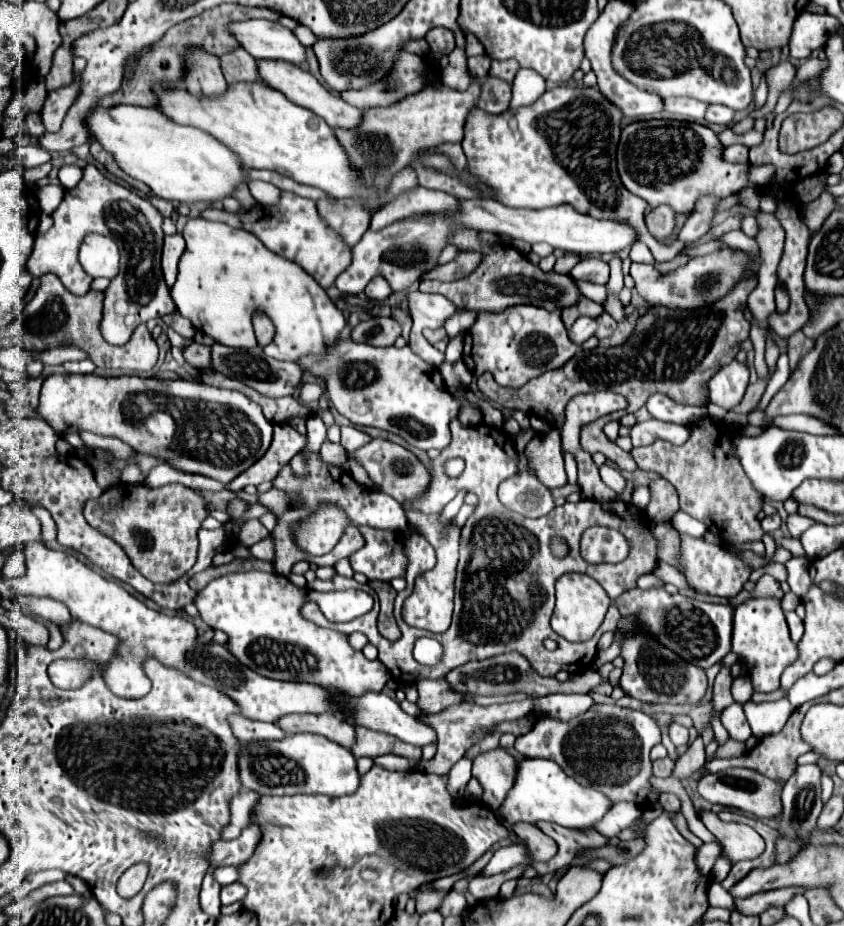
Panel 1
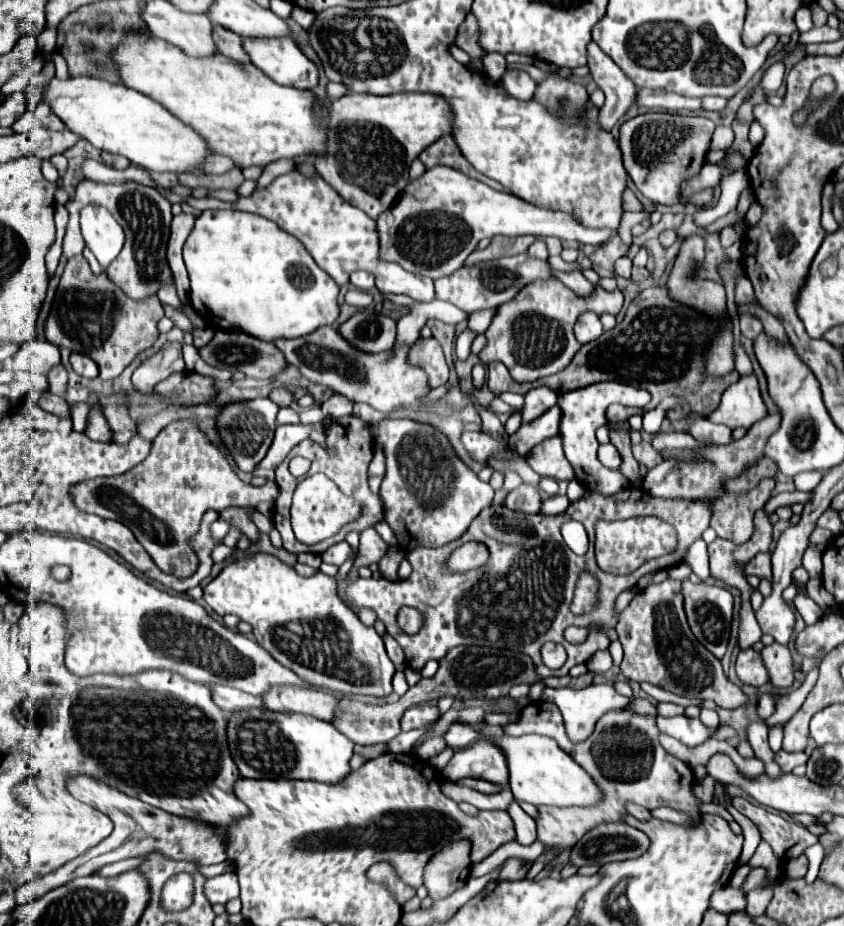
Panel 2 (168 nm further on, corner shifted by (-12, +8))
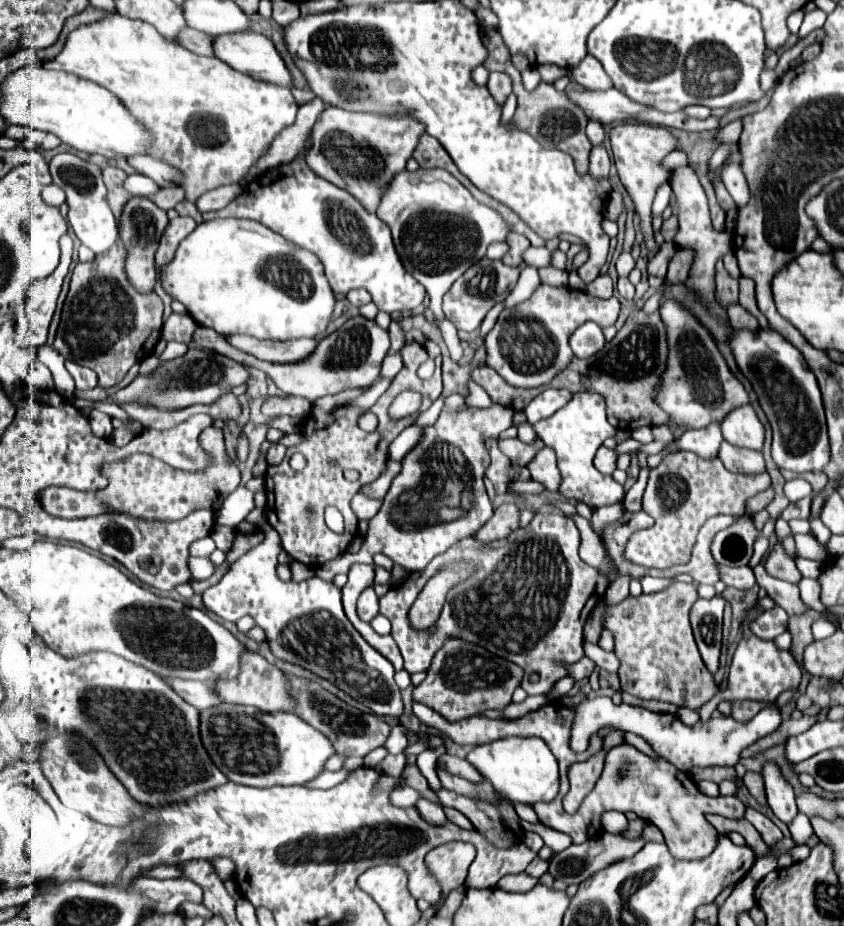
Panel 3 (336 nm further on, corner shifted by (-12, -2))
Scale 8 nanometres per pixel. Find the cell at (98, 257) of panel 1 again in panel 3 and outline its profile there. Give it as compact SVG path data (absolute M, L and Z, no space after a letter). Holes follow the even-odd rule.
M58 154L50 160L50 174L52 182L58 184L66 192L66 202L68 202L68 216L70 216L70 226L74 228L74 234L78 240L88 246L94 254L104 254L108 252L116 240L118 240L118 228L116 228L116 218L106 202L106 190L102 182L102 170L76 154Z

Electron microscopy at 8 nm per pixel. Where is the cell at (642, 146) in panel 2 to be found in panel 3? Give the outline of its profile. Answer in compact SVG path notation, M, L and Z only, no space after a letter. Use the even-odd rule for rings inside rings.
M618 124L610 132L610 144L612 144L612 154L614 154L616 168L618 168L618 176L624 188L628 190L642 222L650 224L650 208L654 202L654 194L662 184L670 182L672 178L672 172L662 166L662 160L678 146L678 138L672 134L670 128L662 128L662 126Z

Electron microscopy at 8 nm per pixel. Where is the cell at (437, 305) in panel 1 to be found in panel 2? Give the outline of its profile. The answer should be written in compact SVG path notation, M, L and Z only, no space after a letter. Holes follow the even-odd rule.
M292 170L288 174L278 176L270 186L256 188L250 196L238 196L236 202L228 204L216 198L190 198L190 206L198 210L210 210L210 208L234 208L234 210L246 210L258 216L264 216L272 222L276 222L282 230L296 236L306 250L312 254L316 264L338 284L346 286L348 278L354 270L366 270L374 274L375 285L382 294L406 294L412 300L418 302L432 302L434 300L434 284L426 276L418 276L412 272L406 272L398 264L380 260L380 240L376 232L376 220L372 220L366 212L360 208L348 204L328 182L324 182L320 176L308 178L300 176L300 172Z

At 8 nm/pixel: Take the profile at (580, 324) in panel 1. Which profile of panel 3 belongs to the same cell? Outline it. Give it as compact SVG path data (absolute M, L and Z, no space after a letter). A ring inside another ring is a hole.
M586 322L570 336L570 348L578 358L590 358L592 354L600 352L606 344L602 328L594 322Z

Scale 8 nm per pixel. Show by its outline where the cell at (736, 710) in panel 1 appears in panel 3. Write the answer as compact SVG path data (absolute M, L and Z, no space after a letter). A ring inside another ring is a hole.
M766 760L762 766L762 778L766 784L766 796L768 796L768 806L772 812L786 824L798 814L796 802L794 802L794 788L790 782L784 778L780 772L780 766L774 760Z

